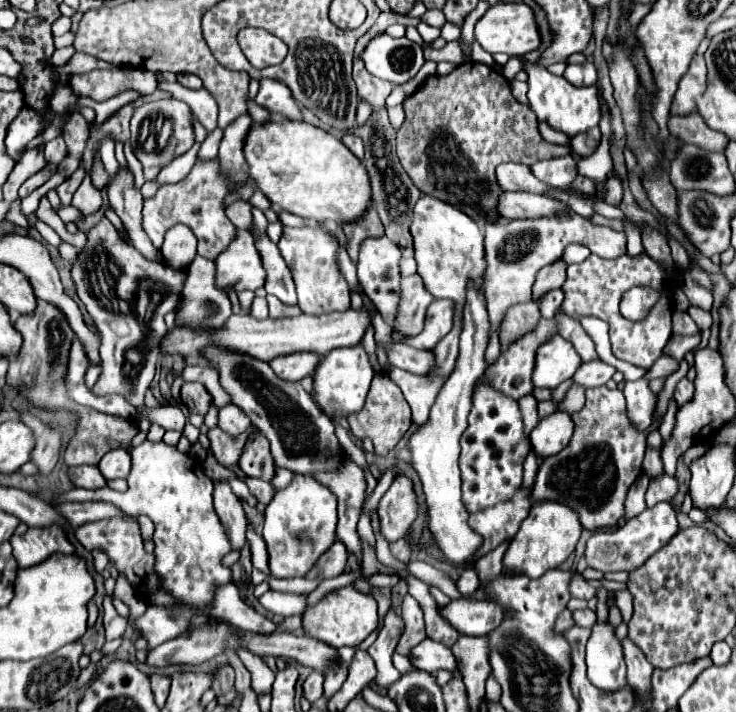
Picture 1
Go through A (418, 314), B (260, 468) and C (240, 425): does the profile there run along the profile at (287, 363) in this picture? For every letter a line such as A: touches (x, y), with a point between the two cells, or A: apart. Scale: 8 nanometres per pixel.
A: apart
B: apart
C: apart

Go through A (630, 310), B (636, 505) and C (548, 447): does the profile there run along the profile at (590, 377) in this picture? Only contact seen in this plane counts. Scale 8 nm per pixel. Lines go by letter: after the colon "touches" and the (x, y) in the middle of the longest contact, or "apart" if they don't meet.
A: apart
B: apart
C: apart

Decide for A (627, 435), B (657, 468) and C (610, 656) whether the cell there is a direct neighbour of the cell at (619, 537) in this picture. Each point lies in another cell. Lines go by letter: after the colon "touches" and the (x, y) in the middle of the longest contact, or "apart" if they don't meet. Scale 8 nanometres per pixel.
A: touches (606, 528)
B: apart
C: apart

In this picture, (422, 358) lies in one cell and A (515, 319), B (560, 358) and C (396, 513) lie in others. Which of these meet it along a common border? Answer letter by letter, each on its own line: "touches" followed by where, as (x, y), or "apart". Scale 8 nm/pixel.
A: apart
B: apart
C: apart

